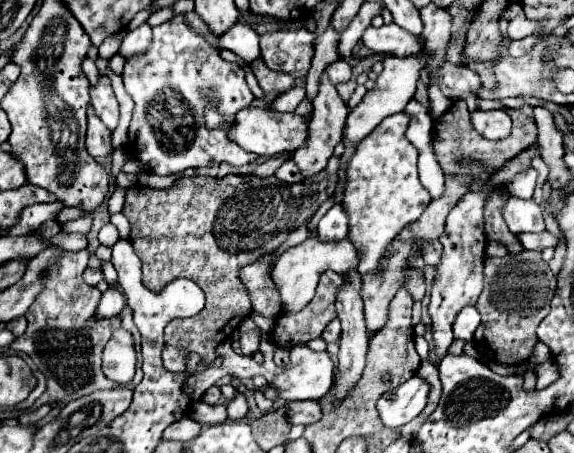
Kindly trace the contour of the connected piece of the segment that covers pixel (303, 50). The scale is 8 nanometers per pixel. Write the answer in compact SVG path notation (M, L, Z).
M308 30L298 32L272 32L260 38L262 60L272 70L284 70L296 78L306 76L312 60L314 34Z

